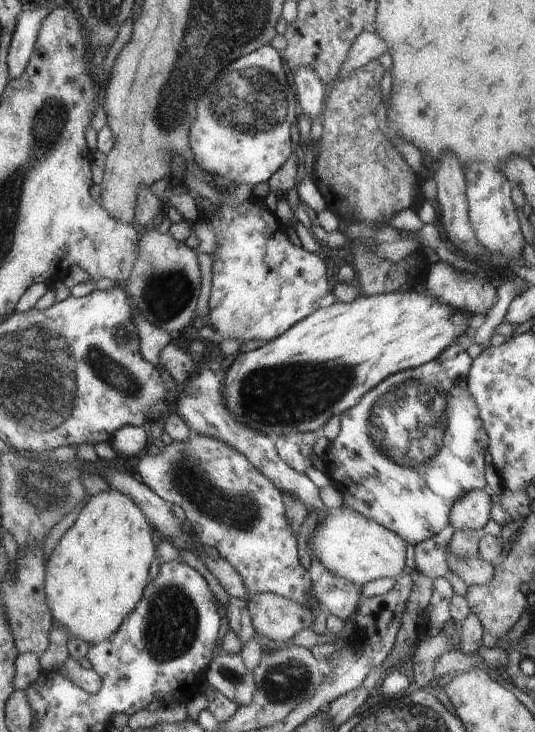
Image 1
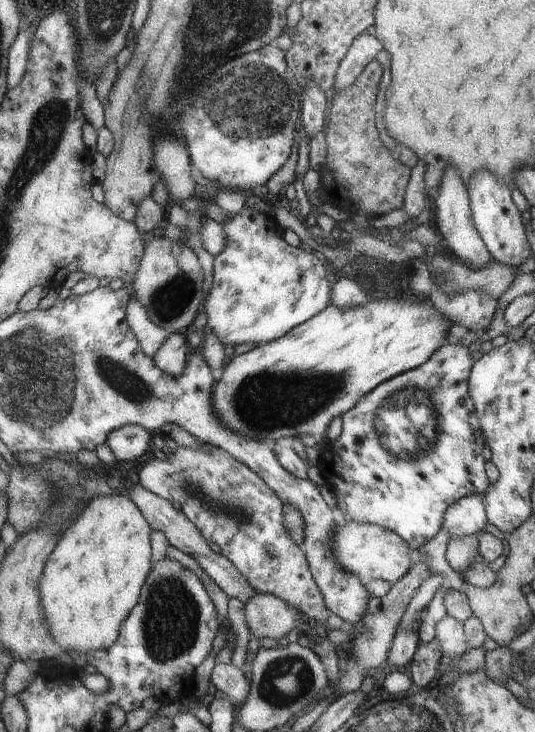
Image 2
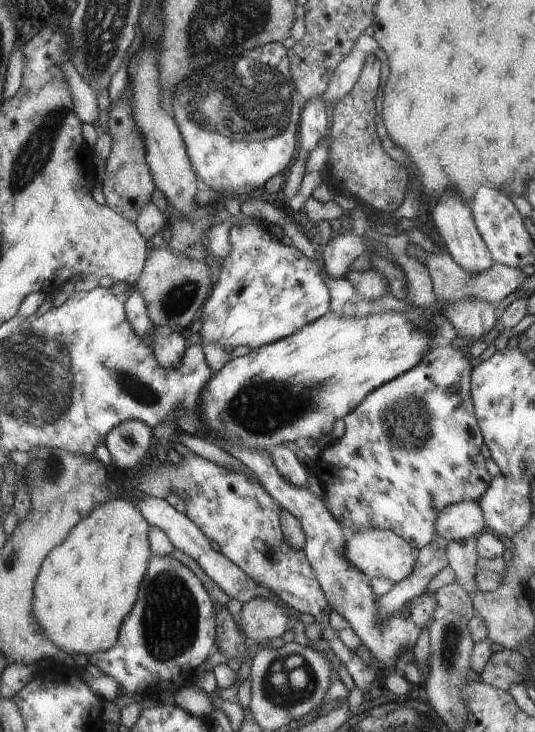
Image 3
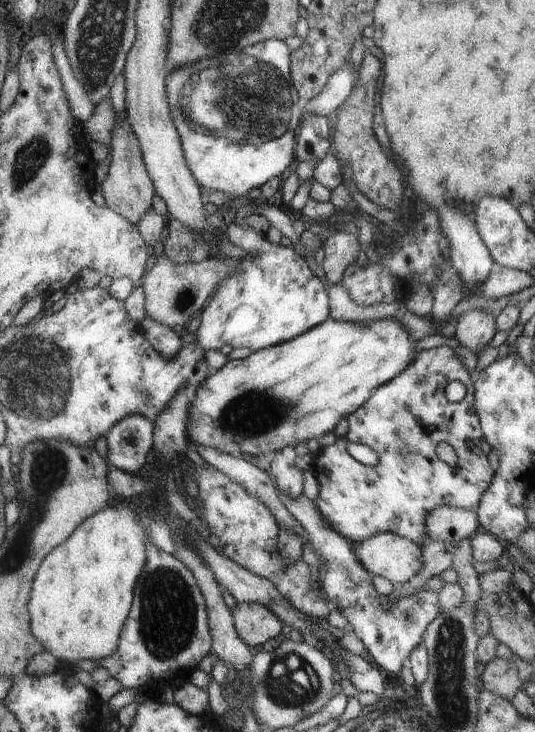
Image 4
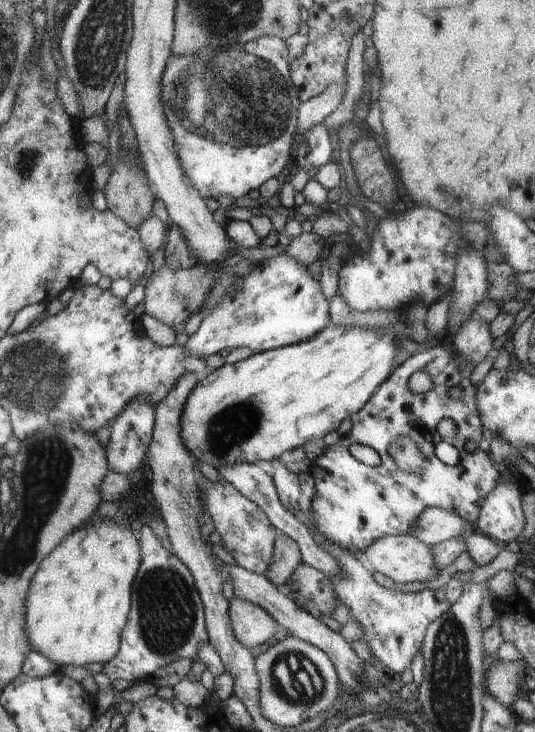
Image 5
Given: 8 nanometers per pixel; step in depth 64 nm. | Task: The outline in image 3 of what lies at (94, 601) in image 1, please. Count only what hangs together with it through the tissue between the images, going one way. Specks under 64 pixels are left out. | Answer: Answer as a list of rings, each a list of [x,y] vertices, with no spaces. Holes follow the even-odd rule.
[[[111,498],[105,504],[97,506],[81,524],[73,528],[67,540],[57,546],[43,564],[41,576],[37,578],[37,598],[35,614],[45,628],[45,634],[69,656],[85,654],[95,656],[99,652],[113,650],[121,640],[121,630],[125,620],[131,616],[137,606],[141,582],[145,580],[153,554],[149,544],[151,522],[145,518],[139,506],[123,498]]]

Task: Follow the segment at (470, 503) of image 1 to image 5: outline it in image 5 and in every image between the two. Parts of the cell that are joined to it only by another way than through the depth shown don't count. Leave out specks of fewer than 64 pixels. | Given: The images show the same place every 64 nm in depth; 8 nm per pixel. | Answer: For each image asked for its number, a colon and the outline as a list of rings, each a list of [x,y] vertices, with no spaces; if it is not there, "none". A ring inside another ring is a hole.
2: [[[471,494],[453,502],[443,518],[443,530],[447,530],[451,538],[483,532],[485,524],[487,510],[483,494]]]
3: [[[459,502],[443,508],[435,520],[435,534],[447,542],[479,536],[485,530],[485,518],[479,502]]]
4: [[[443,506],[443,508],[435,508],[427,514],[427,520],[425,520],[425,530],[427,530],[427,540],[423,542],[423,546],[427,542],[447,542],[447,544],[457,544],[459,540],[463,538],[471,538],[473,534],[477,534],[481,530],[481,524],[477,520],[477,512],[473,510],[465,510],[465,508],[449,508],[449,506]]]
5: [[[425,508],[415,522],[415,530],[411,532],[411,536],[427,546],[433,546],[449,538],[467,536],[473,530],[475,526],[455,512],[447,512],[443,508]]]

